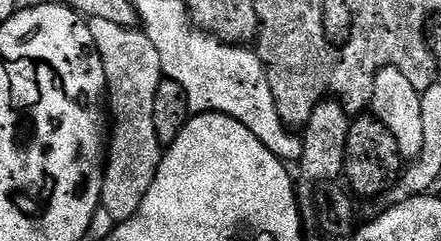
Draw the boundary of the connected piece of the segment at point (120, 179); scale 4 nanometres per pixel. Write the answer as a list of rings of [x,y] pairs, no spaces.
[[[91,19],[88,26],[102,55],[110,98],[110,148],[106,153],[100,204],[119,223],[142,207],[142,199],[146,199],[158,175],[162,144],[155,131],[154,101],[165,75],[154,43],[139,28],[118,27],[118,23],[109,23],[107,19]]]

